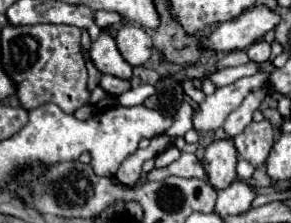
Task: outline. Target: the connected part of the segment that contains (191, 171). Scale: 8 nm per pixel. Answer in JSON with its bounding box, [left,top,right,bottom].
[149,153,207,181]

